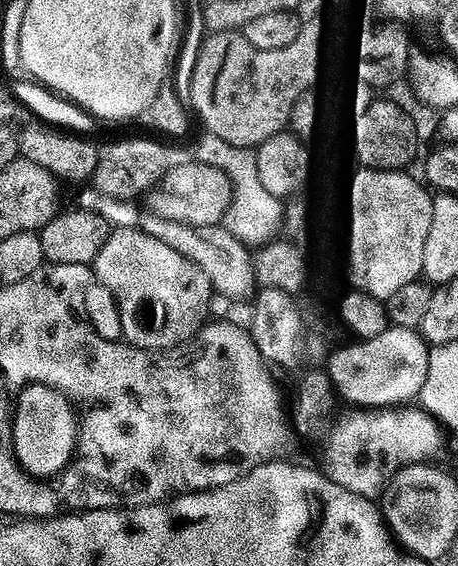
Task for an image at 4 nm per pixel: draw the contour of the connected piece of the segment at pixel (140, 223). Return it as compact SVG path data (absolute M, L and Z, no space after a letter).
M85 188L81 194L80 209L94 210L103 220L107 220L113 228L136 228L147 232L147 236L155 236L167 248L175 248L179 256L187 256L191 264L203 268L203 276L212 284L218 295L226 294L229 298L241 298L254 283L251 254L246 243L240 242L224 225L192 226L179 224L179 220L171 220L164 213L152 214L149 210L140 210L136 201L128 198L108 198L92 188Z

